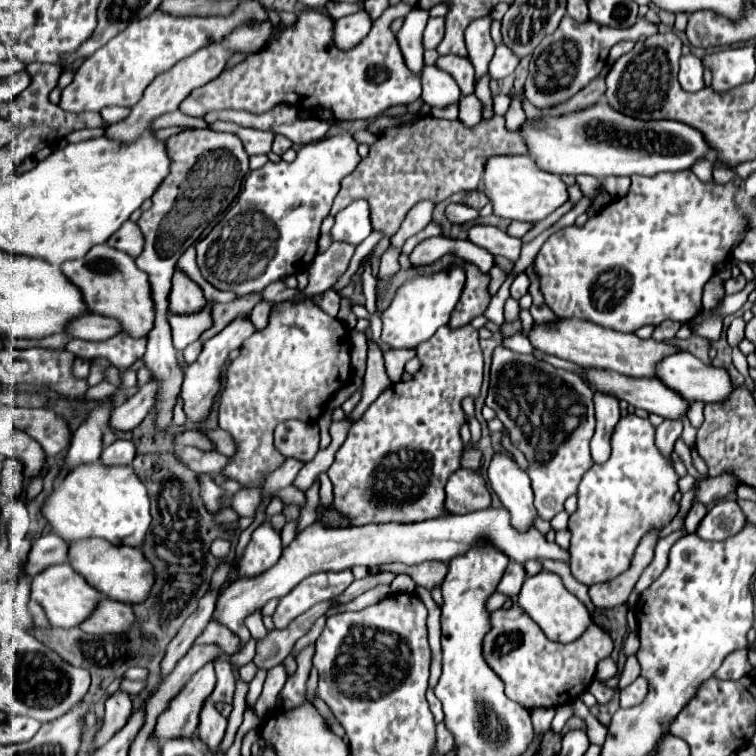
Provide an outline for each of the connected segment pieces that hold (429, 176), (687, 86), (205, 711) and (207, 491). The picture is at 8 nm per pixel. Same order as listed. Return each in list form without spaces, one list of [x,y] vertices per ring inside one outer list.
[[[388,116],[388,134],[382,134],[378,142],[370,146],[366,158],[350,172],[334,200],[332,214],[346,208],[356,198],[366,198],[372,212],[372,228],[382,230],[386,236],[398,232],[408,210],[420,200],[442,202],[454,192],[474,190],[482,180],[484,164],[492,156],[526,154],[520,134],[508,132],[504,116],[482,120],[472,130],[460,120],[438,120],[434,116],[418,116],[412,124],[404,126]]]
[[[692,54],[680,58],[680,74],[678,74],[678,80],[680,80],[680,86],[686,92],[698,92],[698,90],[704,88],[702,74],[704,74],[704,66],[702,66],[700,58],[696,58]]]
[[[206,700],[204,708],[200,710],[200,724],[198,724],[198,736],[204,744],[208,744],[210,750],[218,750],[222,736],[226,730],[226,718],[216,710],[216,706]]]
[[[202,474],[202,476],[200,476],[200,484],[202,484],[204,504],[208,506],[210,512],[218,512],[218,510],[220,510],[220,496],[224,494],[222,488],[214,484],[214,478],[212,478],[210,474]]]

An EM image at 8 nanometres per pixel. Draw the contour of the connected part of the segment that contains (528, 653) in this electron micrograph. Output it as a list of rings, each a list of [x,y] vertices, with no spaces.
[[[514,604],[510,610],[500,608],[500,610],[492,612],[492,628],[484,638],[484,658],[486,658],[488,666],[506,684],[506,696],[510,700],[522,704],[528,710],[532,710],[532,708],[560,708],[560,706],[574,702],[592,684],[598,662],[602,658],[608,658],[612,654],[612,648],[614,646],[612,646],[610,634],[606,634],[596,624],[590,624],[588,630],[578,640],[574,640],[570,644],[552,642],[552,640],[548,640],[548,636],[544,636],[544,632],[540,632],[540,626],[518,604]]]

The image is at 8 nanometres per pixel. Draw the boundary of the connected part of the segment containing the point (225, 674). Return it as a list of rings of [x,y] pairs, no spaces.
[[[222,656],[214,664],[216,668],[216,686],[210,694],[212,702],[232,702],[234,688],[236,688],[236,676],[230,670],[230,658]]]

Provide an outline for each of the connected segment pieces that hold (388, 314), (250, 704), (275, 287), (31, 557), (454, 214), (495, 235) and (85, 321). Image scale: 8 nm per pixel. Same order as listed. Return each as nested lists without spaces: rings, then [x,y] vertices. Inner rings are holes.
[[[452,266],[432,276],[418,276],[408,280],[404,286],[398,288],[392,304],[388,310],[380,314],[382,318],[382,336],[380,342],[388,344],[390,348],[416,348],[424,340],[428,340],[440,326],[448,324],[450,312],[454,310],[462,288],[464,288],[464,270]]]
[[[258,670],[258,674],[254,676],[254,680],[250,682],[248,686],[248,696],[246,696],[246,708],[254,708],[260,692],[262,692],[262,684],[264,684],[264,678],[266,678],[266,672],[264,670]]]
[[[282,280],[273,282],[261,292],[263,300],[273,303],[280,303],[286,300],[290,300],[300,293],[301,290],[298,288],[288,288]]]
[[[45,532],[36,540],[36,544],[32,544],[26,562],[26,574],[36,576],[44,568],[66,560],[68,560],[68,542],[54,533]]]
[[[448,204],[446,206],[446,218],[450,222],[458,222],[458,224],[466,224],[466,222],[474,222],[478,218],[478,210],[466,206],[466,204]]]
[[[474,224],[474,226],[468,228],[466,234],[468,234],[470,242],[474,242],[480,248],[486,248],[492,254],[502,254],[502,256],[510,258],[512,262],[516,262],[520,258],[522,242],[518,238],[508,236],[498,226],[492,226],[492,224]]]
[[[92,312],[80,320],[74,320],[68,326],[68,332],[82,340],[108,340],[108,338],[120,334],[122,328],[118,326],[118,320],[112,320],[112,318]]]

